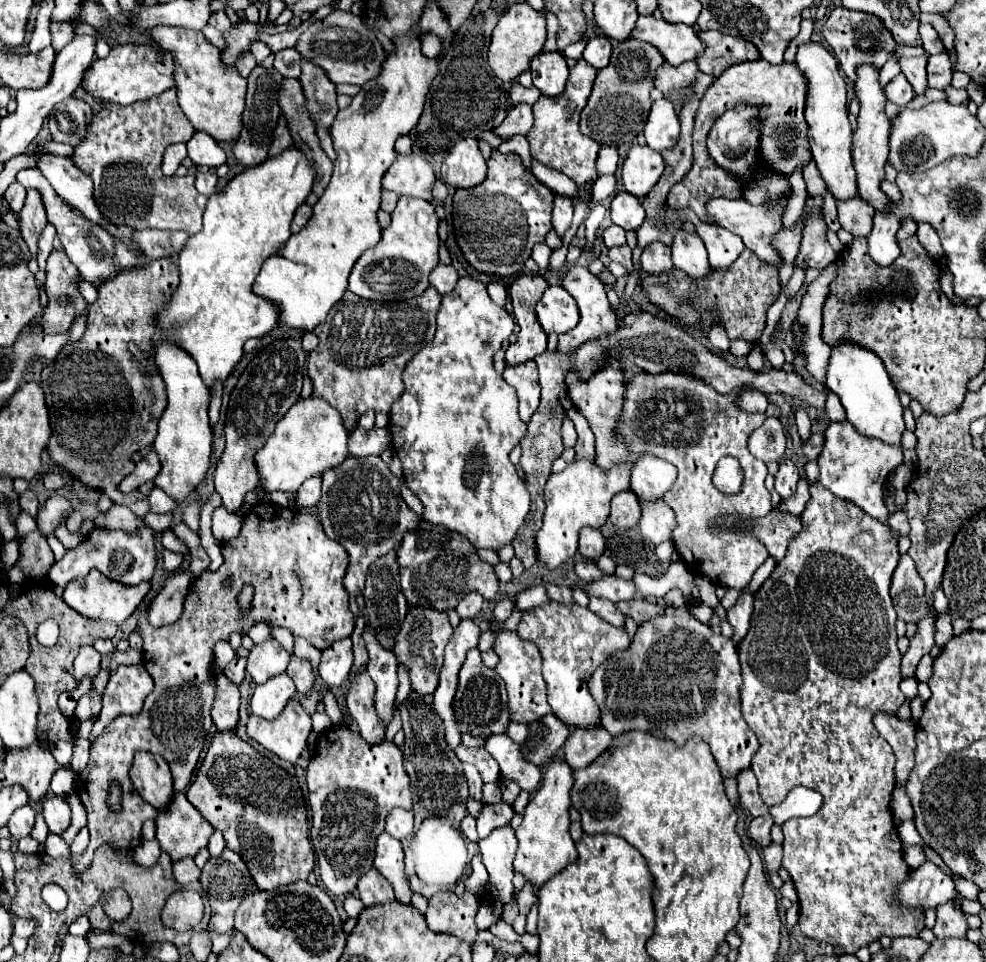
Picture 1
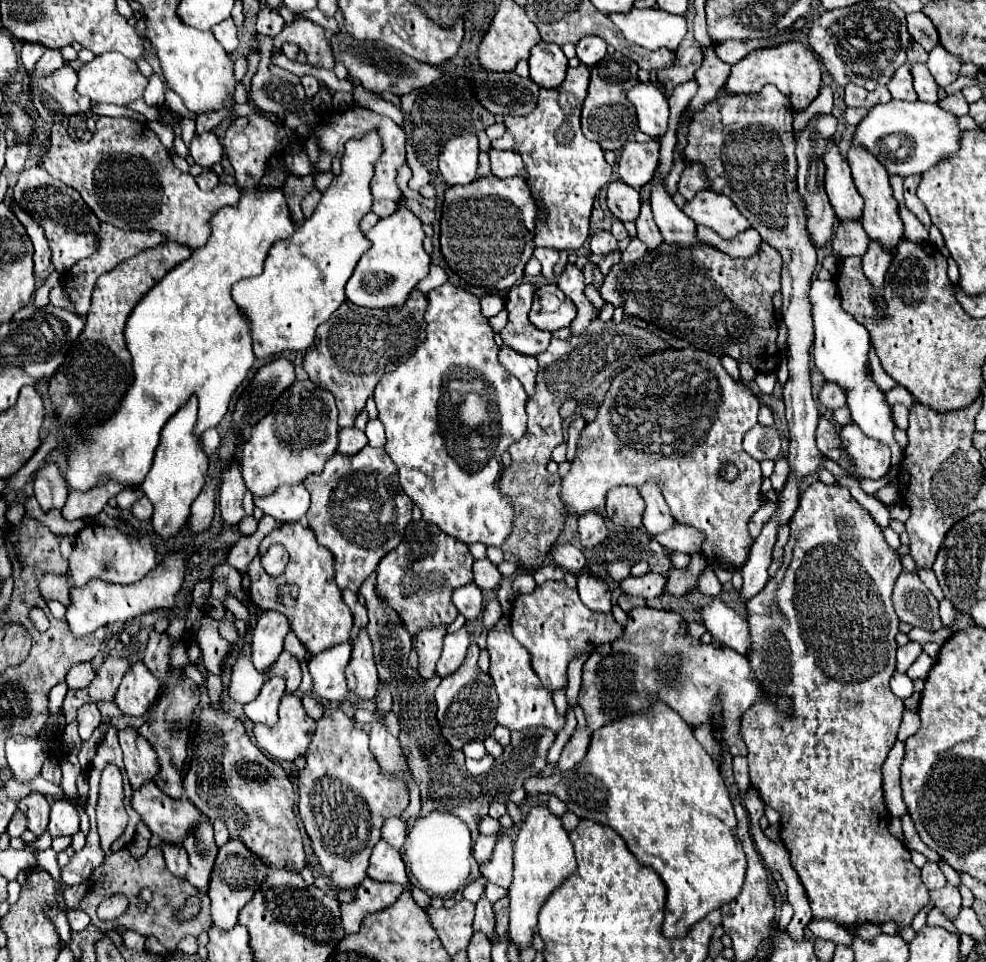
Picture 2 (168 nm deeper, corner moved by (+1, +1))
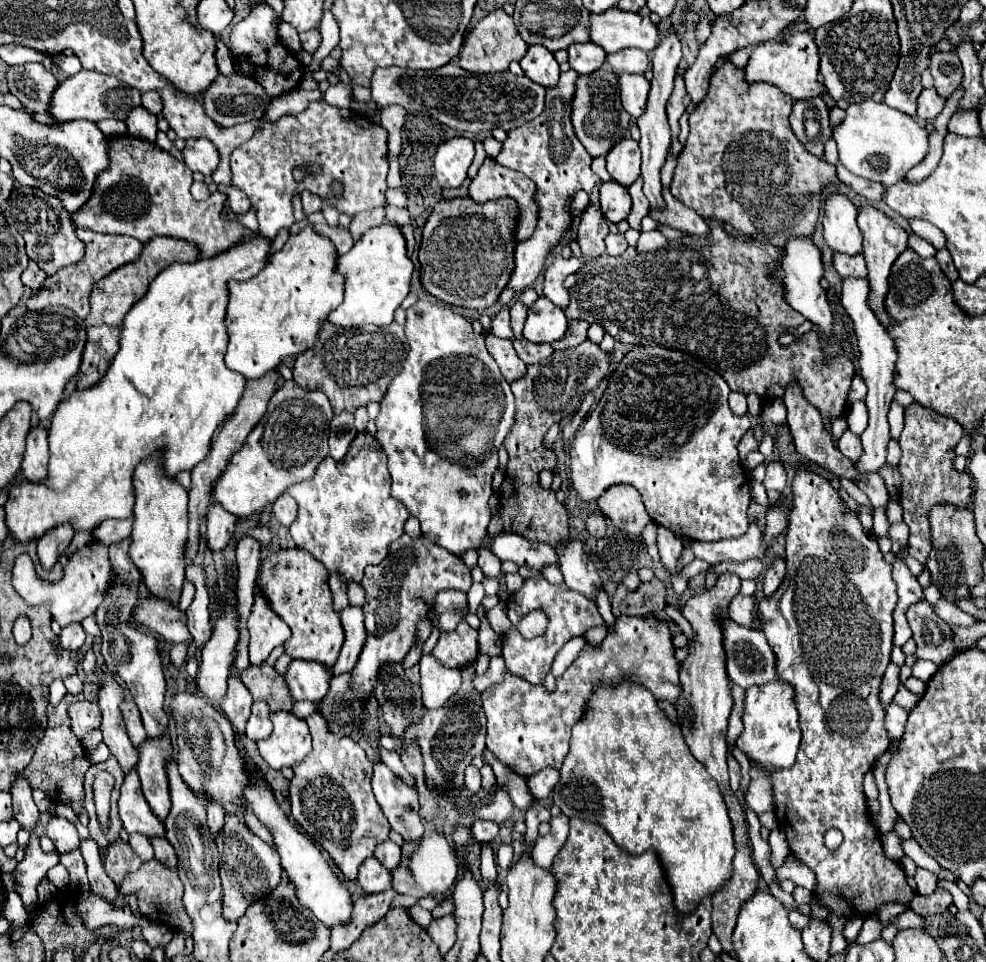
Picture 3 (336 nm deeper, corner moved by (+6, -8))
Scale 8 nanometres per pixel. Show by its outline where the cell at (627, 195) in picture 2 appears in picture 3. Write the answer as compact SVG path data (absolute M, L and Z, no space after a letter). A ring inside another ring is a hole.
M610 180L604 182L600 188L600 208L606 220L618 224L628 218L630 214L630 194L624 186L618 186L618 182Z

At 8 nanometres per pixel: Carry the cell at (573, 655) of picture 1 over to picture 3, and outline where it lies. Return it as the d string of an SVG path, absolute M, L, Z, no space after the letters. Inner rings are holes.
M544 578L524 580L524 586L518 592L514 592L510 596L510 600L508 600L508 618L512 622L512 628L502 638L502 656L506 660L506 668L512 674L528 680L530 684L542 684L544 682L544 676L550 672L550 666L554 662L554 656L558 654L558 650L568 640L576 638L576 636L584 636L584 632L588 628L606 626L606 622L602 620L596 604L592 600L584 598L582 594L572 592L566 584L554 586L554 584L546 582ZM530 610L542 610L542 612L546 612L546 616L548 616L550 622L548 622L548 628L546 628L546 632L542 636L526 640L516 630L516 626L522 620L522 616L526 616Z

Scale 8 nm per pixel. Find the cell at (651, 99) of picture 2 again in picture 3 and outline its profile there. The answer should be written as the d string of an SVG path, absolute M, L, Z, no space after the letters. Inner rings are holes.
M620 74L618 80L620 80L622 108L634 118L642 116L648 102L650 82L640 74Z

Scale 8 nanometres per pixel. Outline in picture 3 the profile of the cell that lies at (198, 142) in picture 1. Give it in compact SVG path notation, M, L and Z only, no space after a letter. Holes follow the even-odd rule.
M190 138L184 148L184 164L192 172L212 174L218 166L218 150L216 146L206 138Z

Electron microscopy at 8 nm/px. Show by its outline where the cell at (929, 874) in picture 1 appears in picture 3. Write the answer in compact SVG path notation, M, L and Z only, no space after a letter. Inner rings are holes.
M918 868L916 874L914 874L914 880L916 880L916 884L918 884L918 888L916 888L918 894L924 894L924 896L926 896L926 894L932 894L932 892L936 890L938 878L936 878L936 874L932 874L930 870Z

